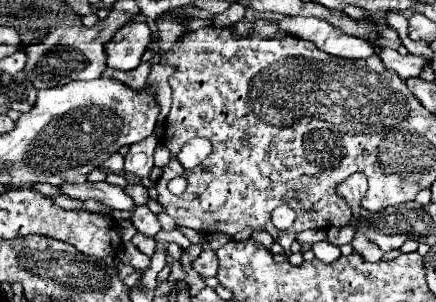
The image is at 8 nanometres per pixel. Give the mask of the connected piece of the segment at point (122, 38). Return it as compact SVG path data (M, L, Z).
M127 24L115 32L111 42L105 44L107 66L115 70L135 70L141 64L141 56L149 44L151 30L147 24Z

